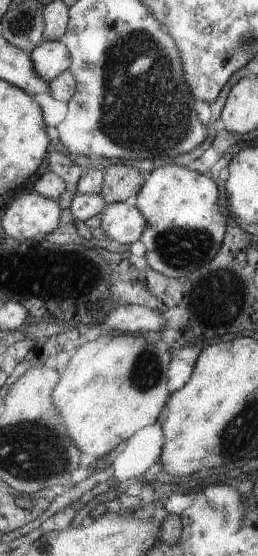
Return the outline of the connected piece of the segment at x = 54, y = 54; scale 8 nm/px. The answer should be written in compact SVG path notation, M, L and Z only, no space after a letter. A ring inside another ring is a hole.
M45 39L30 55L35 70L48 83L69 69L72 63L66 44L51 39Z

